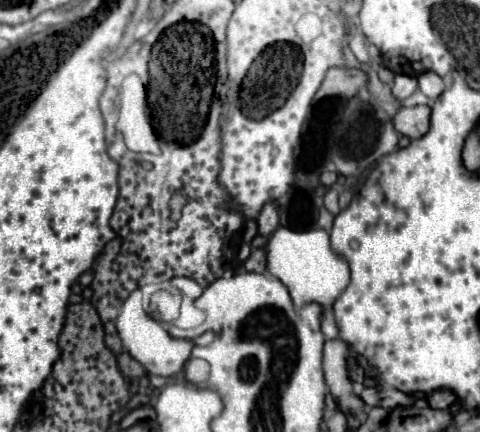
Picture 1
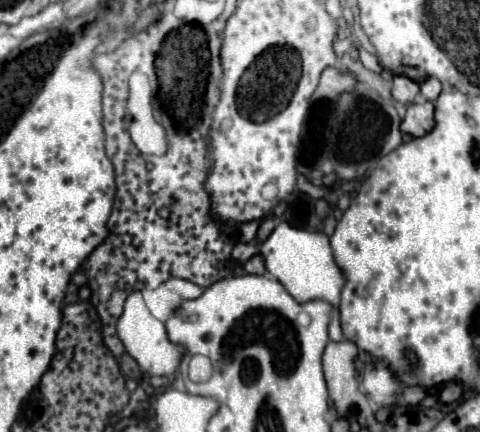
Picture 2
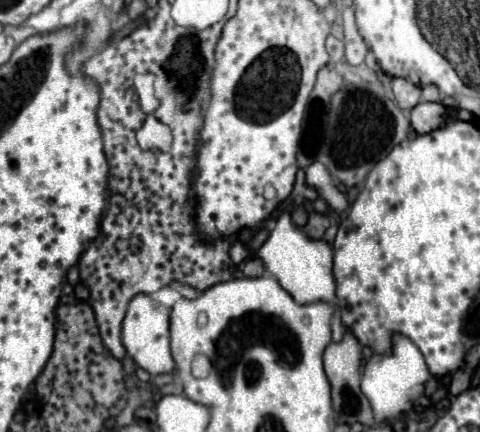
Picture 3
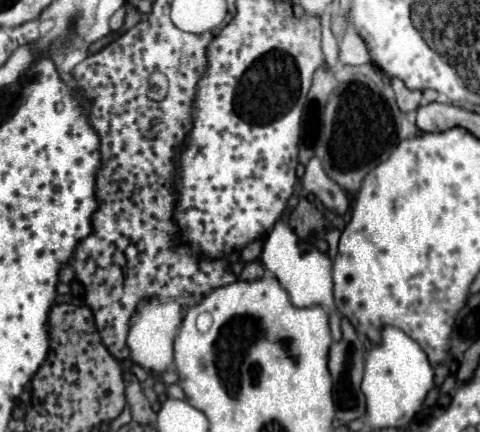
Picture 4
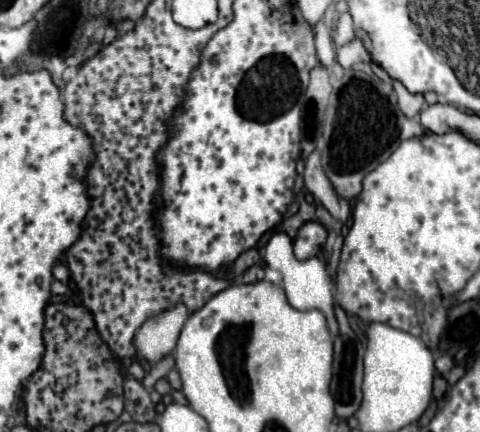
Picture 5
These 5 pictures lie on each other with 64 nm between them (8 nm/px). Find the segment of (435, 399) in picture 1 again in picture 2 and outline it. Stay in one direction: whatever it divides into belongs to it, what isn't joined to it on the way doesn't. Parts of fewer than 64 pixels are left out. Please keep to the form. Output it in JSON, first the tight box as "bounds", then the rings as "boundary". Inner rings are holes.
{"bounds":[440,382,464,404],"boundary":[[[448,382],[440,392],[440,402],[444,402],[444,404],[456,402],[462,394],[464,394],[464,384],[462,382]]]}

